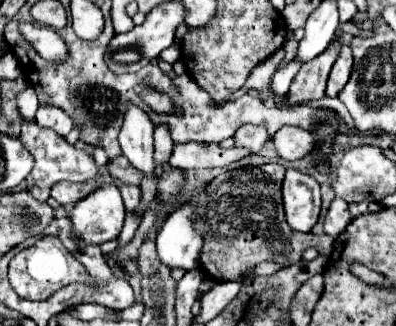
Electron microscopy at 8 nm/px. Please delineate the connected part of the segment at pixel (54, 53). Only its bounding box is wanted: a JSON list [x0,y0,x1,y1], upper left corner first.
[20,22,66,62]

